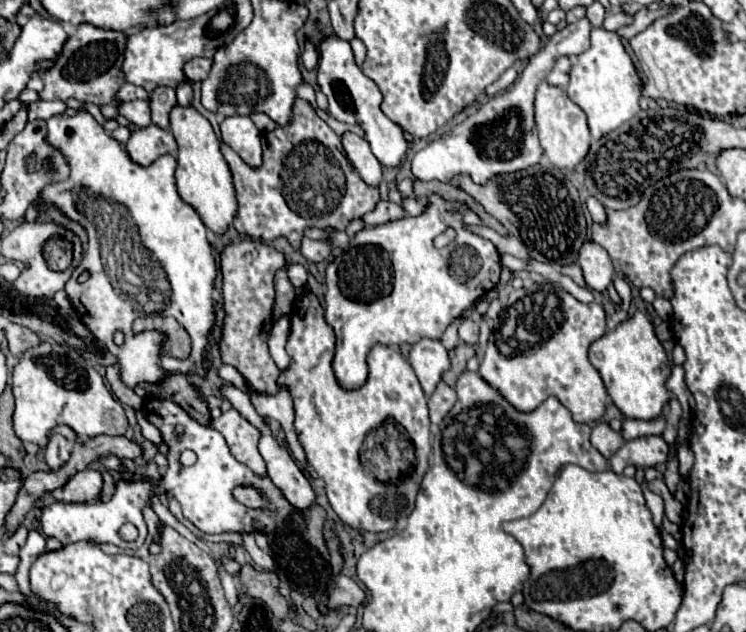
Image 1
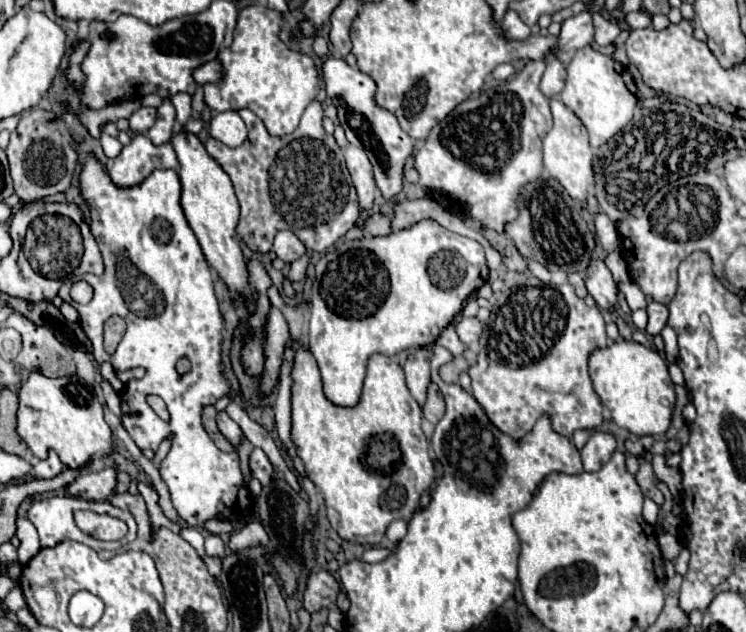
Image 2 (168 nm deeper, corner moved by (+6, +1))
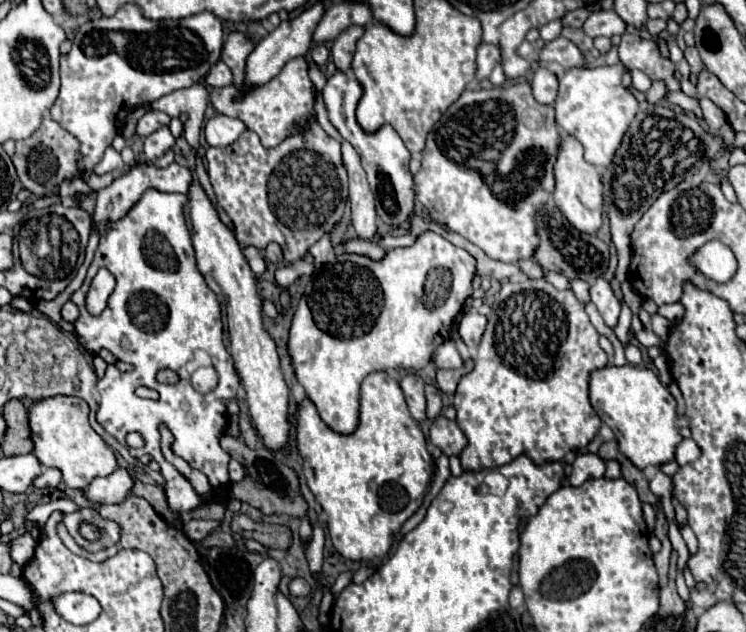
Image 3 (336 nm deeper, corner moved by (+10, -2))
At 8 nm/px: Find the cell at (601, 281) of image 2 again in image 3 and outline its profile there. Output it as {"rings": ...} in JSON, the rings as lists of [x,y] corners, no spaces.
{"rings":[[[599,277],[591,283],[591,301],[597,305],[601,317],[605,319],[605,323],[615,329],[617,319],[619,319],[619,311],[621,311],[621,301],[615,297],[611,285],[607,279]]]}

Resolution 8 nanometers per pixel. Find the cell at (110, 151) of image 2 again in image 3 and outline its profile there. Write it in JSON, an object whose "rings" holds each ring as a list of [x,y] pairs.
{"rings":[[[109,147],[109,149],[105,151],[103,159],[95,165],[93,171],[95,171],[97,175],[103,175],[103,173],[109,173],[109,171],[115,171],[115,169],[121,169],[121,167],[125,167],[121,155],[119,155],[113,147]]]}

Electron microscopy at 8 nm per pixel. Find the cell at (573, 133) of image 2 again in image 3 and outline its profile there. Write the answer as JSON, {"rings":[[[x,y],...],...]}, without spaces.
{"rings":[[[569,133],[561,135],[557,161],[555,161],[555,191],[553,199],[555,205],[563,211],[563,215],[569,219],[569,223],[583,233],[597,233],[603,219],[601,219],[601,207],[603,207],[603,185],[601,185],[601,173],[595,165],[589,165],[583,157],[581,143],[575,137],[569,137]]]}

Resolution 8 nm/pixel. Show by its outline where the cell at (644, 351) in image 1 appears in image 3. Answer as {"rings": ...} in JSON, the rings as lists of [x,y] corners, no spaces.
{"rings":[[[607,365],[601,367],[597,371],[591,373],[591,381],[589,381],[589,399],[593,409],[597,411],[597,415],[601,417],[603,423],[607,423],[619,443],[619,449],[623,455],[627,455],[639,469],[645,469],[647,465],[663,465],[667,461],[673,459],[675,455],[675,445],[683,439],[675,427],[675,399],[671,397],[669,389],[659,381],[659,377],[647,369],[647,367],[637,367],[637,365],[623,365],[623,367],[615,367],[615,365]]]}

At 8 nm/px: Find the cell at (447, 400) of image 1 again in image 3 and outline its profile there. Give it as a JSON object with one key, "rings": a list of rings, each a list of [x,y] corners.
{"rings":[[[425,385],[425,397],[427,397],[427,419],[435,419],[441,413],[441,393],[433,385]]]}

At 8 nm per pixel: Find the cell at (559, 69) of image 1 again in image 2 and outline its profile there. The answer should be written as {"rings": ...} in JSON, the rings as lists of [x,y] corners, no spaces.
{"rings":[[[551,58],[541,78],[541,92],[547,98],[553,98],[563,90],[563,86],[565,86],[565,68],[557,58]]]}

